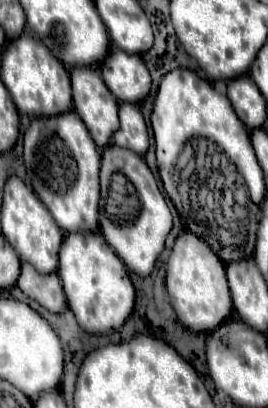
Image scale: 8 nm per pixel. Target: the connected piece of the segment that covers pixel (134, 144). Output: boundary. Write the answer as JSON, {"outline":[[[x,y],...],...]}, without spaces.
{"outline":[[[121,103],[119,121],[121,121],[121,129],[113,135],[113,143],[137,155],[145,155],[149,149],[149,133],[145,119],[137,111],[137,107],[131,103]]]}

